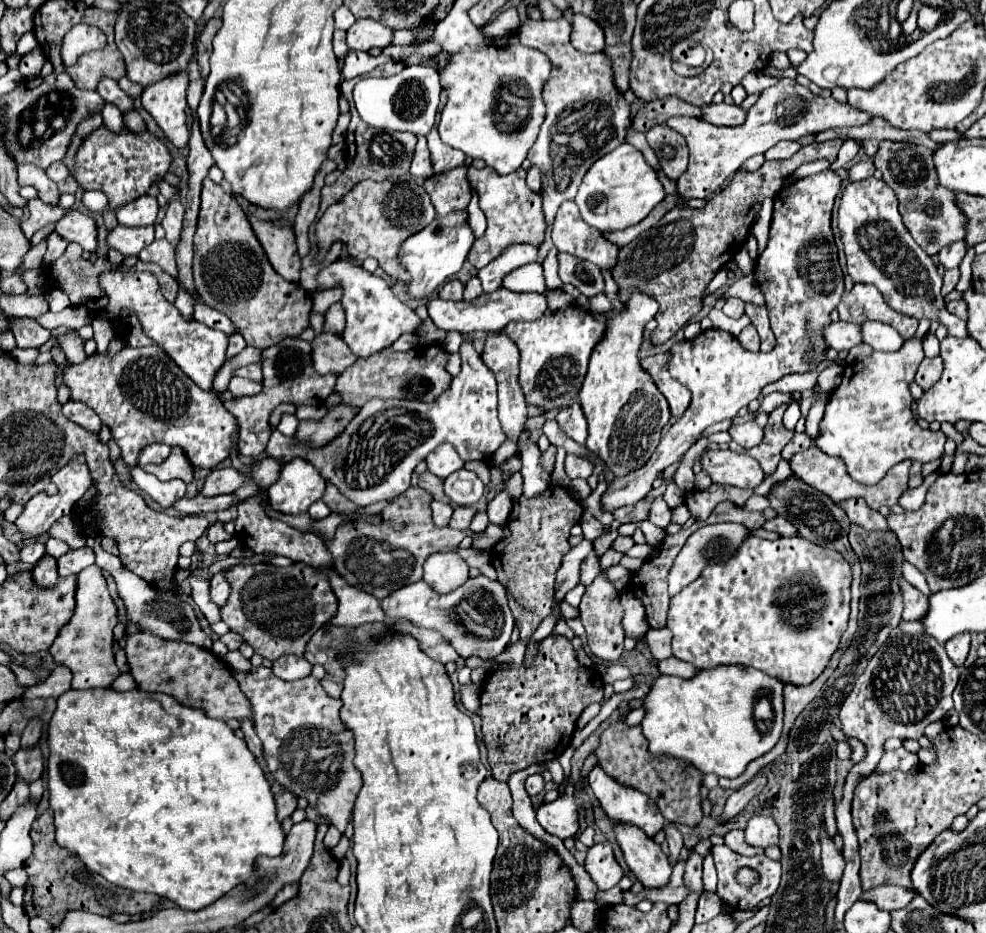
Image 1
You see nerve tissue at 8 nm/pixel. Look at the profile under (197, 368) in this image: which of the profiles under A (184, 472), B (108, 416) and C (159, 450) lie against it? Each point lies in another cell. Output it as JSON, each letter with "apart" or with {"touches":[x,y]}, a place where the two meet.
{"A":"apart","B":{"touches":[181,369]},"C":"apart"}

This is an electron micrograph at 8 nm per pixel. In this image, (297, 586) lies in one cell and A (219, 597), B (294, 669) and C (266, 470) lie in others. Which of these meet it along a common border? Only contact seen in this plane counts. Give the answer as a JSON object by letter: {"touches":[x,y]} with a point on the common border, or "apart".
{"A":{"touches":[230,588]},"B":{"touches":[288,654]},"C":"apart"}

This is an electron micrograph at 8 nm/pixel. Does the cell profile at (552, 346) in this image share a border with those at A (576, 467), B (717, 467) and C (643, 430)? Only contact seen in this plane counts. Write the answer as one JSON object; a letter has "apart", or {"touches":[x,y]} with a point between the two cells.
{"A":"apart","B":"apart","C":{"touches":[590,356]}}

